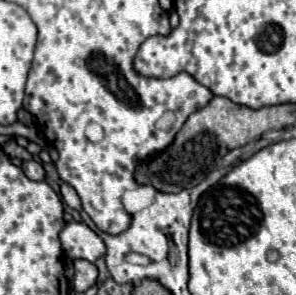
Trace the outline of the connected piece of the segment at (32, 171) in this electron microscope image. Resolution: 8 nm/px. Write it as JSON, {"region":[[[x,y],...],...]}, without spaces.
{"region":[[[27,161],[27,163],[21,165],[21,169],[23,169],[25,175],[27,175],[29,179],[33,179],[33,181],[43,181],[43,179],[45,179],[45,171],[43,171],[41,163],[37,163],[37,161]]]}

